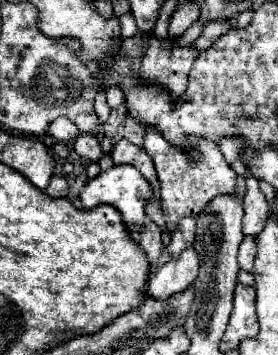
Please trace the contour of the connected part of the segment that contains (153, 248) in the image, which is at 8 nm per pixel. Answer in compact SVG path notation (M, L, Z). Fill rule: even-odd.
M148 216L148 224L144 224L144 228L140 230L140 246L148 254L150 264L156 266L162 250L162 242L160 242L160 228L150 220L150 216Z

